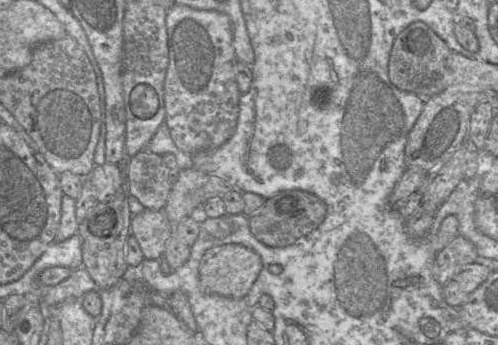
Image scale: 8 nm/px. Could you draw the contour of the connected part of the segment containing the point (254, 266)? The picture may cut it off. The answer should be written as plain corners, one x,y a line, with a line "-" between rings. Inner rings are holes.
224,244
208,249
199,266
200,290
206,294
216,294
234,299
244,298
262,269
260,256
240,244

